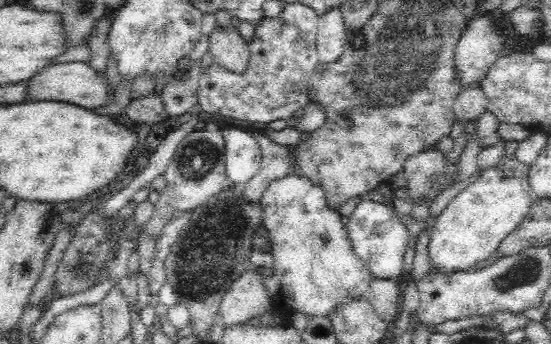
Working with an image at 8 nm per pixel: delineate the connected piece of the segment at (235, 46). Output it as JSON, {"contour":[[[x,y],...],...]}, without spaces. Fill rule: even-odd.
{"contour":[[[229,25],[227,28],[221,29],[216,27],[215,30],[209,35],[209,51],[212,52],[213,62],[220,69],[224,69],[233,75],[242,77],[244,73],[248,73],[250,67],[250,50],[249,46],[245,44],[244,39],[239,31]]]}

